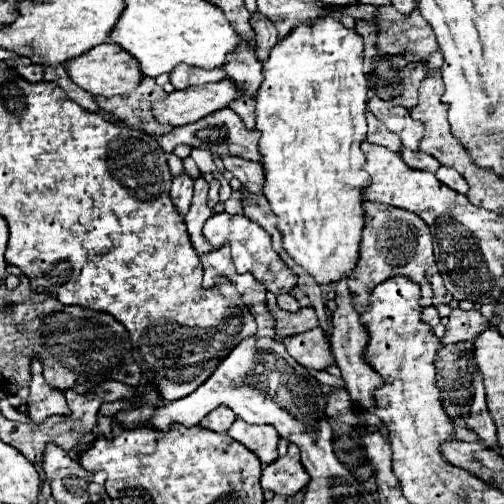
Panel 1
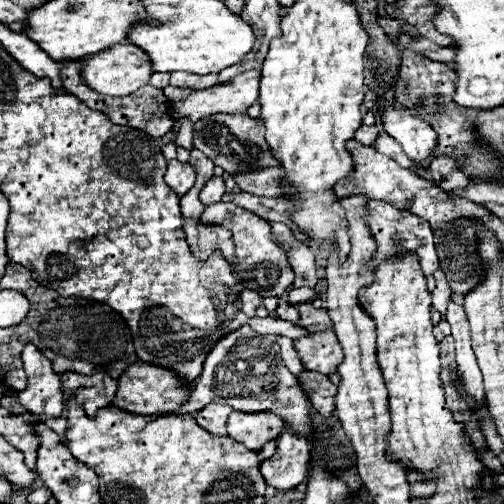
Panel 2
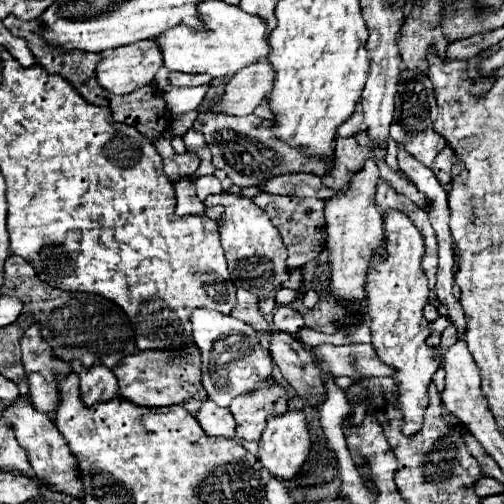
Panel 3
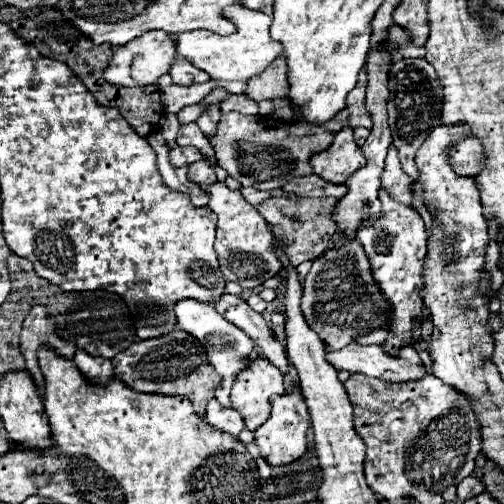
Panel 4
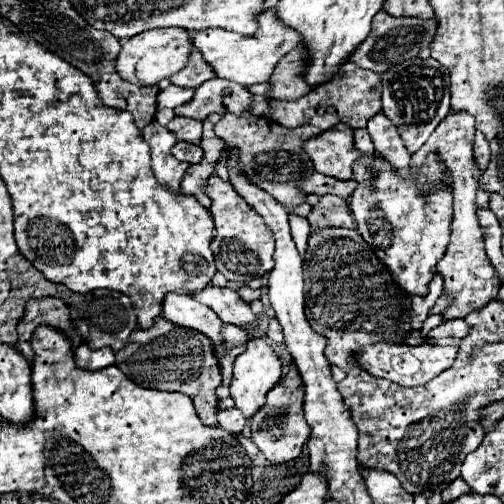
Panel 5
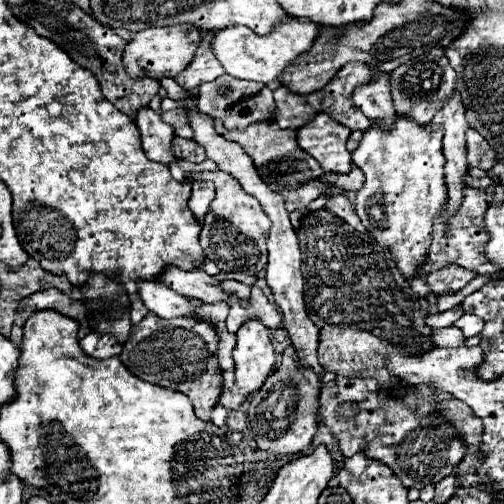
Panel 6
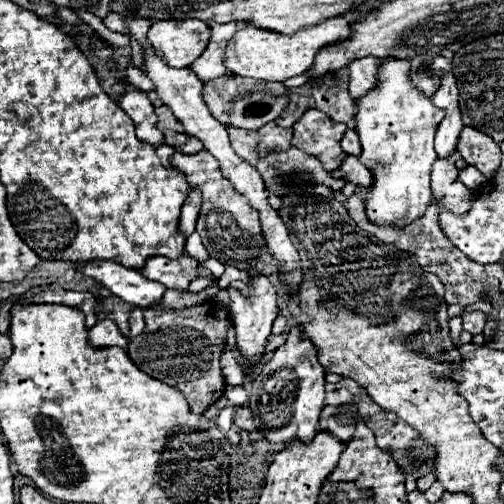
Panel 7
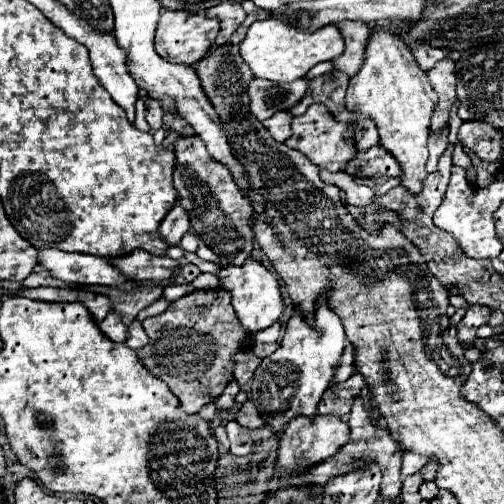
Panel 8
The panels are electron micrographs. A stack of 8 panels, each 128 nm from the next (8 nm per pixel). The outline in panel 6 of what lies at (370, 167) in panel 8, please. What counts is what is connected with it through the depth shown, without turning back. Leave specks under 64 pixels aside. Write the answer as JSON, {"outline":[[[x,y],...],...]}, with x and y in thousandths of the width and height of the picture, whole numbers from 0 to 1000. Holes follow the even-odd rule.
{"outline":[[[698,333],[698,341],[690,345],[659,345],[659,341],[643,341],[643,361],[647,365],[659,365],[659,369],[671,369],[687,381],[710,381],[722,365],[722,345],[710,337],[710,333]]]}

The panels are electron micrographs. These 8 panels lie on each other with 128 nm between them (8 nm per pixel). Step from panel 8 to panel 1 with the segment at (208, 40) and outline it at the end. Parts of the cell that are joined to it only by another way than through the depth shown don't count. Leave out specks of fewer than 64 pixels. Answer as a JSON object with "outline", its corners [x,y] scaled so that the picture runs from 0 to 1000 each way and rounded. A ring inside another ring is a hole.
{"outline":[[[198,87],[198,91],[183,95],[179,103],[171,103],[167,111],[143,115],[131,127],[131,139],[155,171],[163,171],[167,179],[175,179],[183,187],[202,187],[202,190],[234,190],[234,187],[262,183],[282,159],[278,127],[230,87]]]}

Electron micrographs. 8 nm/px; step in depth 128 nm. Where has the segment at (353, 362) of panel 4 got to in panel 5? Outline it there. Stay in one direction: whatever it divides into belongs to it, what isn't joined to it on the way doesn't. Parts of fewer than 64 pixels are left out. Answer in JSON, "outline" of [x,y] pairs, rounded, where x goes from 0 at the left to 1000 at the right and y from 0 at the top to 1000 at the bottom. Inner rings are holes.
{"outline":[[[738,683],[730,690],[714,690],[714,706],[706,706],[706,718],[746,750],[766,750],[774,758],[786,758],[790,766],[837,766],[869,746],[877,734],[885,734],[885,726],[897,726],[905,698],[905,687]]]}

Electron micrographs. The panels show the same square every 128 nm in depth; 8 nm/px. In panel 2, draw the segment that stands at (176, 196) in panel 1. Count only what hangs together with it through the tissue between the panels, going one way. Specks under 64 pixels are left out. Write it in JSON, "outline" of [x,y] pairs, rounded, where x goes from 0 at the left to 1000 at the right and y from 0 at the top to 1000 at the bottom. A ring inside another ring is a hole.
{"outline":[[[353,317],[333,321],[333,341],[329,341],[325,357],[353,389],[365,389],[381,373],[385,353],[389,353],[389,341],[377,325],[361,325]]]}

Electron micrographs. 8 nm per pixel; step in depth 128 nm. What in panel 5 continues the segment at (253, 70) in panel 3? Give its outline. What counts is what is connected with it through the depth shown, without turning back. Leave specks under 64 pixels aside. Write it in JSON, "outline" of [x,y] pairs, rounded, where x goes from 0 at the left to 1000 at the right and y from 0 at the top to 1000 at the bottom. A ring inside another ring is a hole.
{"outline":[[[591,91],[571,111],[548,127],[532,167],[536,167],[536,194],[552,198],[591,198],[603,187],[615,183],[615,171],[599,155],[599,135],[603,135],[603,115],[607,115],[607,95]]]}

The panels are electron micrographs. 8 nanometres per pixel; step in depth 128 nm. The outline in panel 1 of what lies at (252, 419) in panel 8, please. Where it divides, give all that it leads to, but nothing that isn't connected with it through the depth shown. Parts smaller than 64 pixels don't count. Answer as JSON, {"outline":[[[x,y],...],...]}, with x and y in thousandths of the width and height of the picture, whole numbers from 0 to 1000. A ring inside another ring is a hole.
{"outline":[[[437,806],[437,810],[421,813],[421,817],[397,837],[397,845],[409,849],[409,853],[421,853],[421,857],[448,857],[448,853],[460,845],[464,833],[468,833],[468,821],[464,821],[456,810]]]}

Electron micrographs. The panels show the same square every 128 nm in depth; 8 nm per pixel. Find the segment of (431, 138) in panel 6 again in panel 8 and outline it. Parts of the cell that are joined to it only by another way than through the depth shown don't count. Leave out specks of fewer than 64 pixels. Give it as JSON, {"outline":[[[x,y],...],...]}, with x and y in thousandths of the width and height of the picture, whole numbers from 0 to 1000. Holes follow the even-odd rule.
{"outline":[[[742,60],[738,71],[730,75],[730,91],[726,91],[726,119],[718,139],[694,155],[690,179],[687,179],[687,214],[694,222],[726,222],[734,230],[734,238],[746,246],[750,270],[754,270],[754,290],[774,302],[786,321],[798,333],[798,349],[794,349],[794,365],[817,381],[817,385],[833,385],[837,381],[837,361],[849,349],[845,341],[845,317],[849,317],[849,270],[853,270],[853,234],[857,222],[865,214],[865,183],[857,179],[849,151],[841,143],[833,143],[817,99],[802,87],[802,79],[790,67],[766,63],[766,60]]]}

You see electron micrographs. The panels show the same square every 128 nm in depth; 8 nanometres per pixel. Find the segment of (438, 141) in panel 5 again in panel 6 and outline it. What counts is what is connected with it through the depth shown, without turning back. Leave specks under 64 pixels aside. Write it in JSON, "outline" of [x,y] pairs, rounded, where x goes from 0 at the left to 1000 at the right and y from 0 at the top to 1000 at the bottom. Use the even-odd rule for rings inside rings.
{"outline":[[[897,190],[893,202],[877,210],[877,218],[861,230],[861,246],[881,254],[881,310],[885,310],[885,361],[893,377],[893,429],[901,429],[917,405],[917,377],[925,373],[921,349],[933,329],[925,317],[925,258],[933,246],[921,234],[921,206],[913,206],[913,190]]]}

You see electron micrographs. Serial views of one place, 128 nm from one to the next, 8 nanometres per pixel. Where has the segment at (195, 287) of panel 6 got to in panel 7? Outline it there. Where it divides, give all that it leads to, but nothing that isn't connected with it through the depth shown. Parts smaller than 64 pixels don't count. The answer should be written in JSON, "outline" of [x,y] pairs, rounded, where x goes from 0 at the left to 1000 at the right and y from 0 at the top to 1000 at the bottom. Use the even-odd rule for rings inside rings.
{"outline":[[[306,508],[282,532],[282,544],[294,556],[310,556],[329,571],[373,575],[377,560],[393,552],[393,520],[377,508],[361,508],[353,516],[337,516],[325,508]]]}

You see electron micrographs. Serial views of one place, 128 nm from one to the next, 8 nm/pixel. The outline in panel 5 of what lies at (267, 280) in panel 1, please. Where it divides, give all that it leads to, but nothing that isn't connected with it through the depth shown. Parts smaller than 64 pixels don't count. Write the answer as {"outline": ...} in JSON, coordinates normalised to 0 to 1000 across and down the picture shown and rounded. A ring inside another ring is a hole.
{"outline":[[[433,349],[413,353],[413,393],[421,397],[417,421],[429,444],[429,472],[417,492],[429,508],[429,532],[456,560],[492,563],[504,552],[516,552],[540,536],[544,512],[544,476],[540,460],[532,460],[524,437],[488,405],[488,397],[460,373],[456,361],[437,357]]]}

